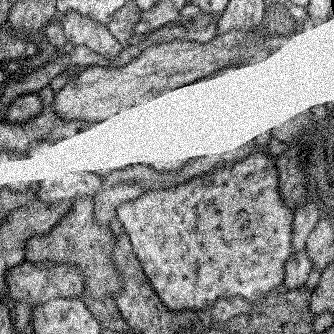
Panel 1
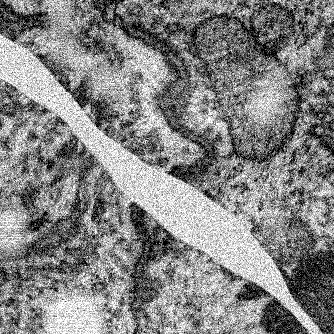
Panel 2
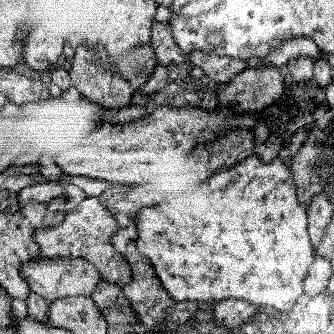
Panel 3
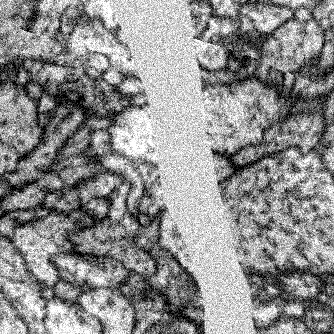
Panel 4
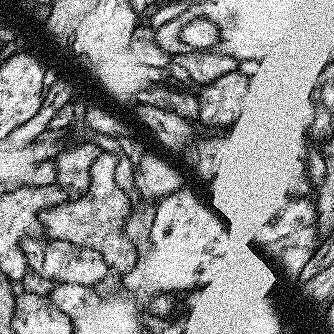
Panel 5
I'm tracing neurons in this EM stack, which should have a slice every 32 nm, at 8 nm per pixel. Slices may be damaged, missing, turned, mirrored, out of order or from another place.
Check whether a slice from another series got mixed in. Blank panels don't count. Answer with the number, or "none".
2

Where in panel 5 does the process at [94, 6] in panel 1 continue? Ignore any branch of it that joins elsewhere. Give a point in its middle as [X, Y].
[108, 30]

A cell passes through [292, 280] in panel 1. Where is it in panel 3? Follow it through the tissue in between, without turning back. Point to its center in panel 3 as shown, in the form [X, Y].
[317, 278]

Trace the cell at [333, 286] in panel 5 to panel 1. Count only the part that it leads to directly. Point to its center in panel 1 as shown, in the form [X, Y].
[321, 249]

